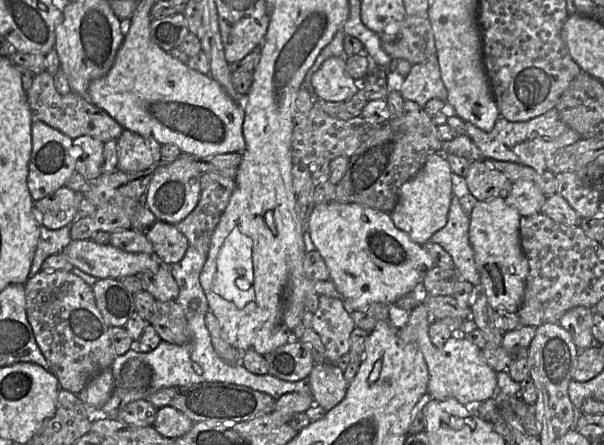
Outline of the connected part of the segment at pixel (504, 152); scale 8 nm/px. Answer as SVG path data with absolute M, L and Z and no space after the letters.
M555 108L522 122L511 122L500 116L490 132L485 132L470 122L465 122L465 126L465 134L442 142L439 154L455 154L470 161L482 161L484 157L487 157L497 161L526 165L537 171L545 171L549 159L559 149L582 139L579 133L562 121Z

